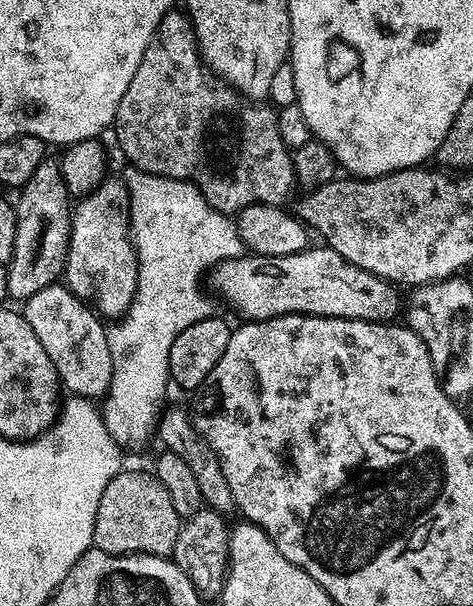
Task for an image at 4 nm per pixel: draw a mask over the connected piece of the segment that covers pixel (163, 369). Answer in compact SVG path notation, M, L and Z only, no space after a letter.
M134 167L128 168L128 173L125 174L127 182L127 190L131 198L129 199L129 207L127 212L131 215L131 241L135 244L135 254L139 260L139 274L137 275L137 287L133 295L133 303L127 308L127 312L122 317L114 322L115 325L107 329L107 337L109 350L112 351L113 375L111 386L109 386L106 396L101 401L101 412L104 421L107 422L109 433L113 435L113 439L124 450L130 451L138 445L146 443L150 437L156 432L161 416L161 410L164 408L163 396L167 393L167 385L171 381L171 372L169 371L169 351L173 351L173 339L177 339L177 335L181 335L181 331L185 331L185 327L189 327L193 323L197 323L201 319L212 316L216 312L215 305L207 298L207 293L203 290L203 272L210 270L212 267L219 264L220 261L225 261L229 257L242 257L245 253L243 241L239 238L239 232L235 226L234 220L228 214L217 211L209 201L205 199L205 195L194 181L185 181L182 177L162 177L156 173L142 173L140 169Z

